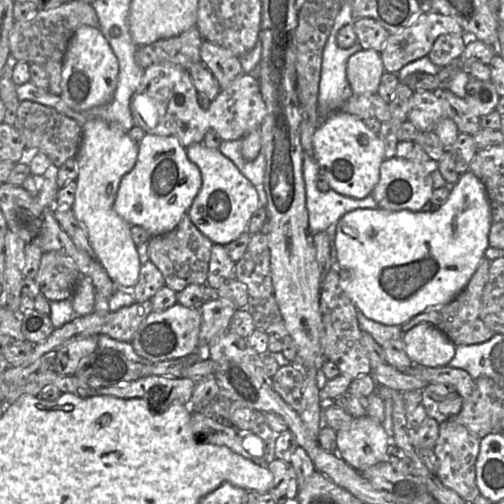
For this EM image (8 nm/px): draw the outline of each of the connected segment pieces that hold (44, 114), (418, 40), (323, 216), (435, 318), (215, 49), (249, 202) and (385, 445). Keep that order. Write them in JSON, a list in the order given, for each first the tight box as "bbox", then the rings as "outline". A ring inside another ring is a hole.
[{"bbox":[14,100,82,168],"outline":[[[29,100],[20,102],[14,126],[23,137],[28,153],[44,153],[57,168],[68,159],[75,159],[82,140],[82,126],[74,119],[61,114],[52,107]]]},{"bbox":[380,14,466,74],"outline":[[[420,14],[413,24],[388,37],[380,52],[385,71],[397,74],[405,65],[428,56],[436,39],[444,34],[466,35],[450,15]]]},{"bbox":[303,153,378,247],"outline":[[[303,153],[303,178],[306,189],[306,207],[309,229],[312,234],[325,232],[330,239],[331,247],[340,218],[355,209],[375,209],[378,204],[372,195],[355,199],[341,195],[331,188],[321,192],[317,188],[317,175],[320,173],[314,154]]]},{"bbox":[401,257,495,346],"outline":[[[483,257],[466,287],[453,300],[441,307],[417,314],[401,325],[401,330],[407,332],[417,324],[426,322],[441,330],[456,346],[478,344],[490,340],[495,333],[485,325],[480,316],[482,295],[489,278],[490,263],[490,260]]]},{"bbox":[200,41,243,90],"outline":[[[203,41],[200,55],[204,65],[218,81],[221,90],[228,88],[243,73],[240,59],[216,44]]]},{"bbox":[186,142,259,245],"outline":[[[202,142],[188,146],[186,153],[188,159],[198,166],[202,178],[201,188],[187,212],[188,216],[213,244],[226,245],[236,240],[259,208],[255,187],[219,149],[208,148]]]},{"bbox":[336,416,392,472],"outline":[[[369,416],[354,418],[349,427],[336,431],[337,453],[352,468],[362,472],[381,461],[388,461],[389,442],[392,438],[386,434],[382,423]]]}]

